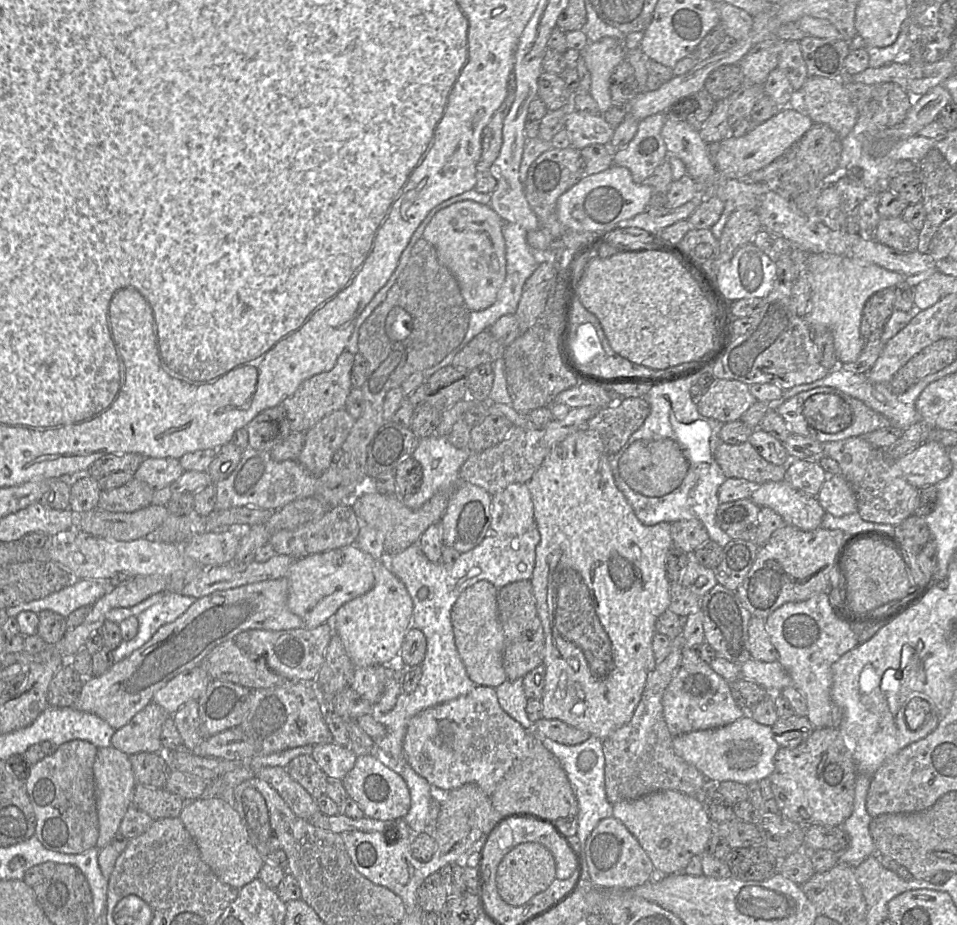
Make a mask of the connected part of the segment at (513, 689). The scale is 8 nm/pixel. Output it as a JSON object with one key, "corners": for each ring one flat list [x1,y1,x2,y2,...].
{"corners":[[523,678,516,680,507,679,495,690,502,709,525,729,533,730,533,722,529,720,526,713,529,699,525,695]]}

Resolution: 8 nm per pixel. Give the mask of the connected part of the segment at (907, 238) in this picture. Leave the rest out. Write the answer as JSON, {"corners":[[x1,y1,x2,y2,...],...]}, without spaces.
{"corners":[[901,216,881,218,872,239,899,252,917,250,919,232]]}

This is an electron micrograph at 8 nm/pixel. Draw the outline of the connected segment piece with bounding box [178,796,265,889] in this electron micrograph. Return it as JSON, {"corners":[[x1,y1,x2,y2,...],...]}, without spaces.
{"corners":[[201,796,187,802,178,817,195,840,202,860,221,882,241,889,258,878,265,858,252,844,246,827,233,803,228,803,220,797]]}

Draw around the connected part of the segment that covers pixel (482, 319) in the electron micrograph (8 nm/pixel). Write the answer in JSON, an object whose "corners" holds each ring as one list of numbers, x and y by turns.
{"corners":[[503,222,502,233,506,247,506,277,498,291,495,302,484,310,470,311,468,330,461,342,461,350,480,332,490,327,503,315,515,314,522,296,523,287,529,277,537,269,541,258,527,243,527,231,514,223]]}

